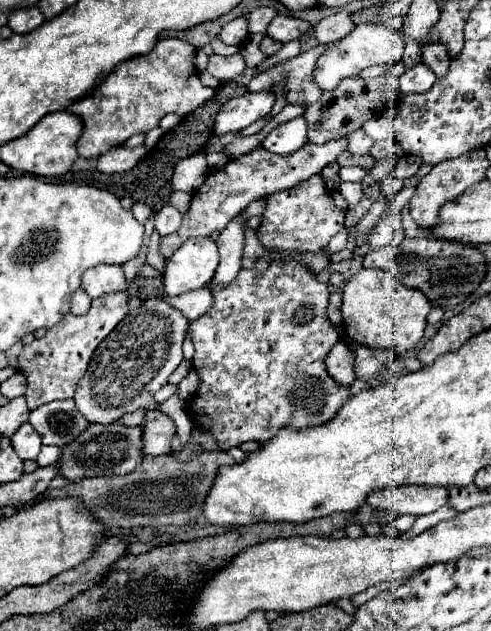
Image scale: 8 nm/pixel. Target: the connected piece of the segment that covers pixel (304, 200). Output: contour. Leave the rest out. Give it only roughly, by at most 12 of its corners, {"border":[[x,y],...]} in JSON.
{"border":[[323,181],[267,197],[263,247],[321,251],[343,227]]}

